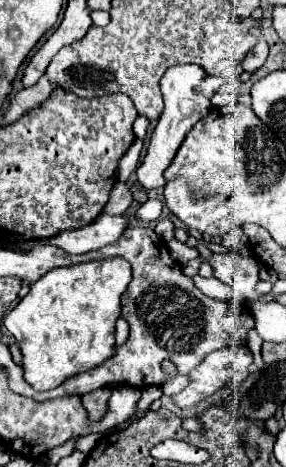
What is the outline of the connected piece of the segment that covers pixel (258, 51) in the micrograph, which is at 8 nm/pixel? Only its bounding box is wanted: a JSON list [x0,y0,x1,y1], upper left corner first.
[242,40,268,72]

